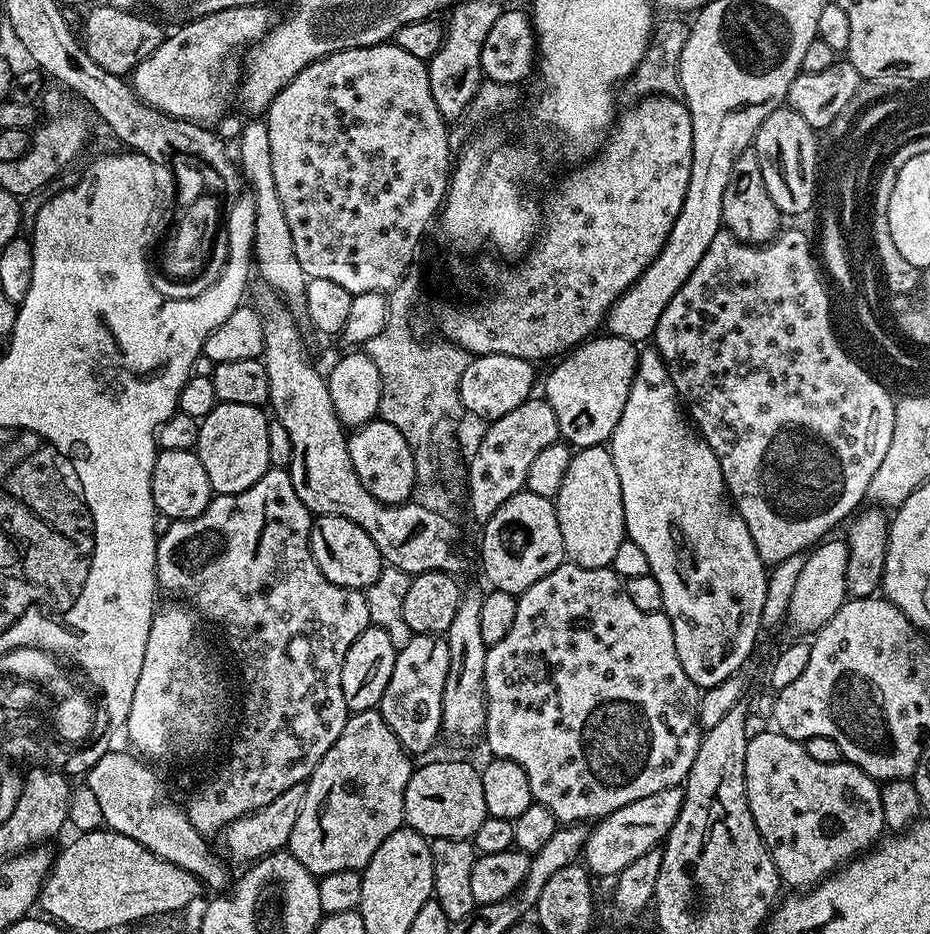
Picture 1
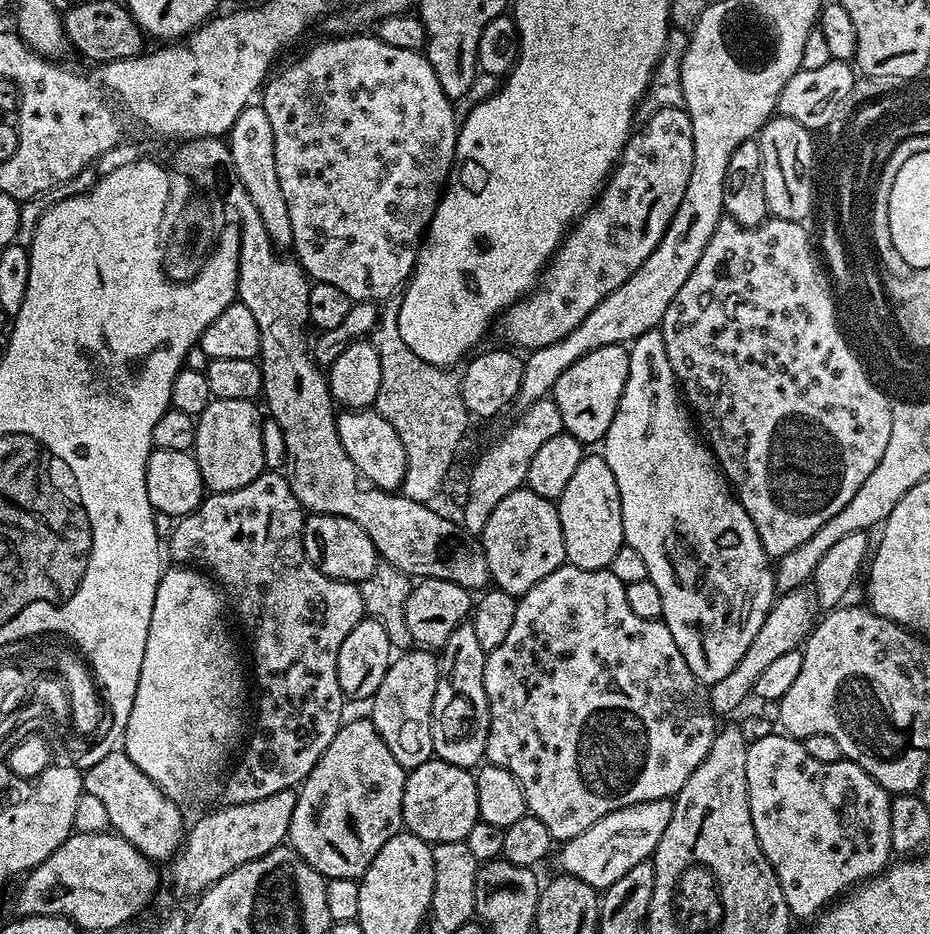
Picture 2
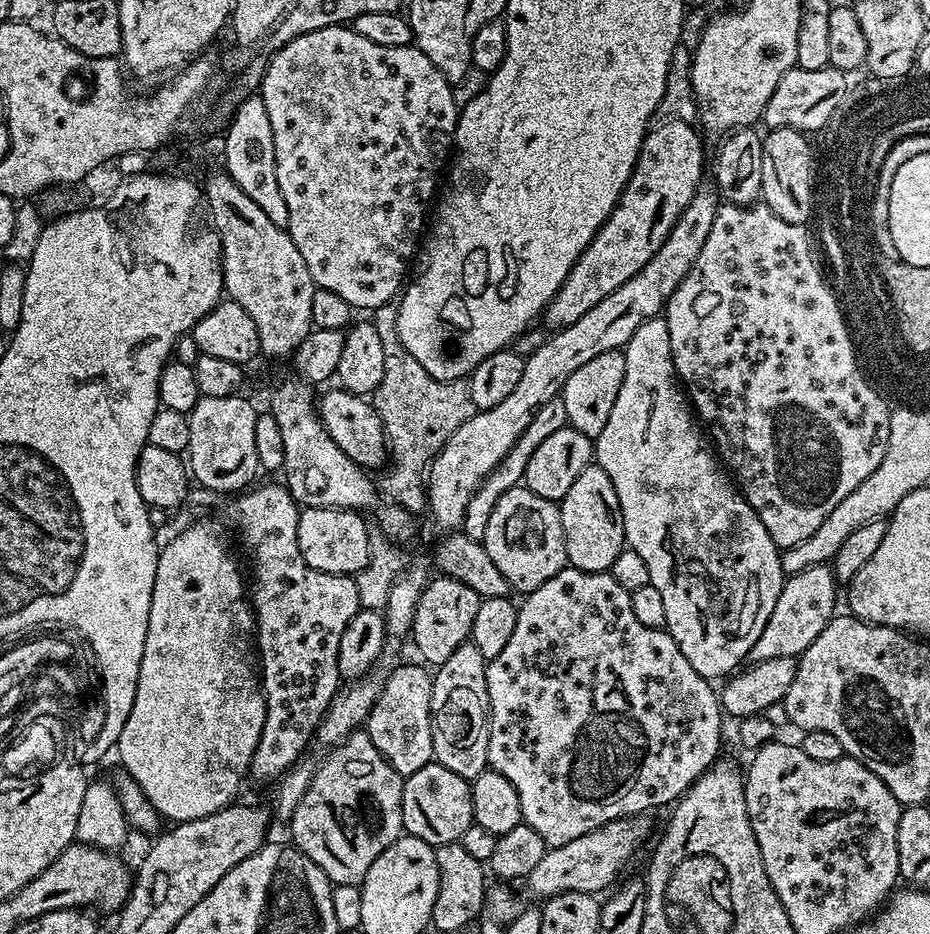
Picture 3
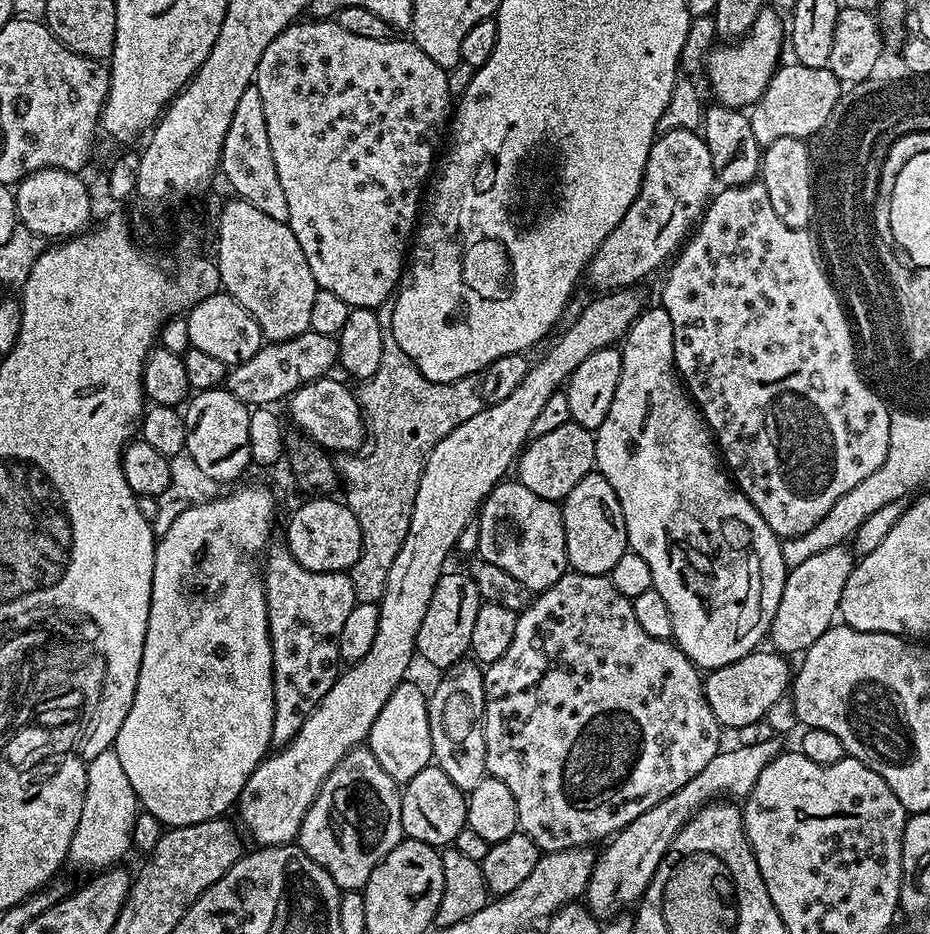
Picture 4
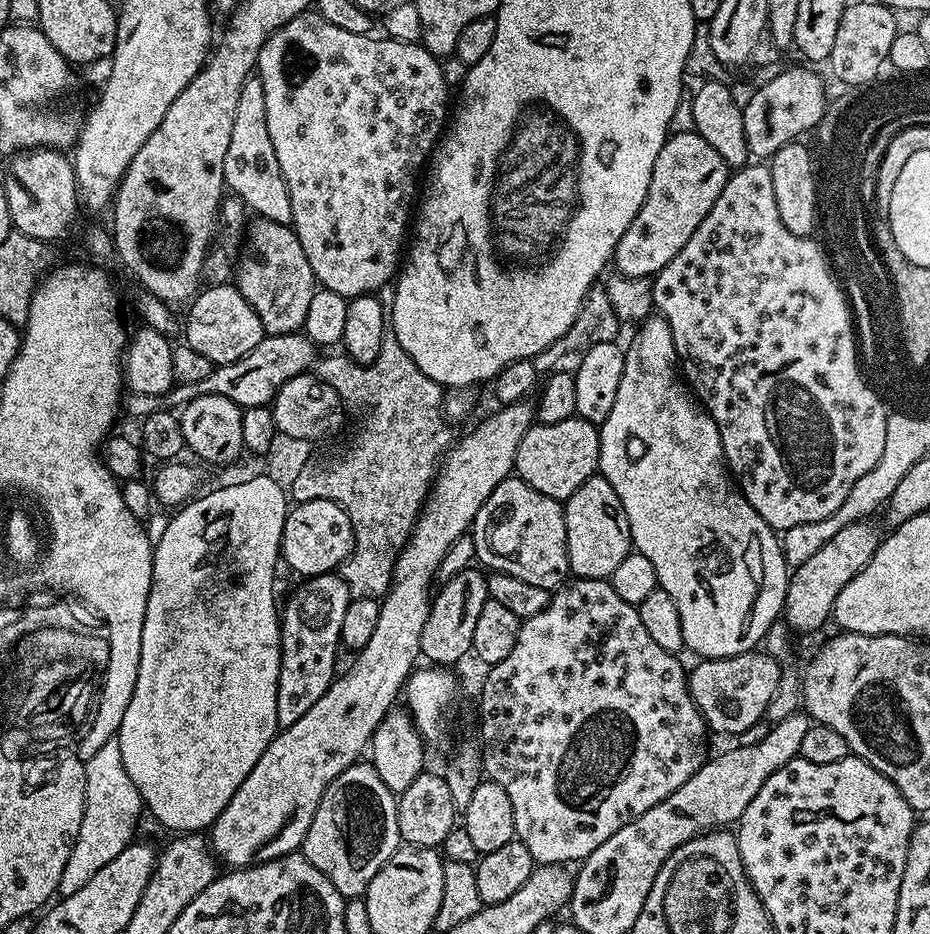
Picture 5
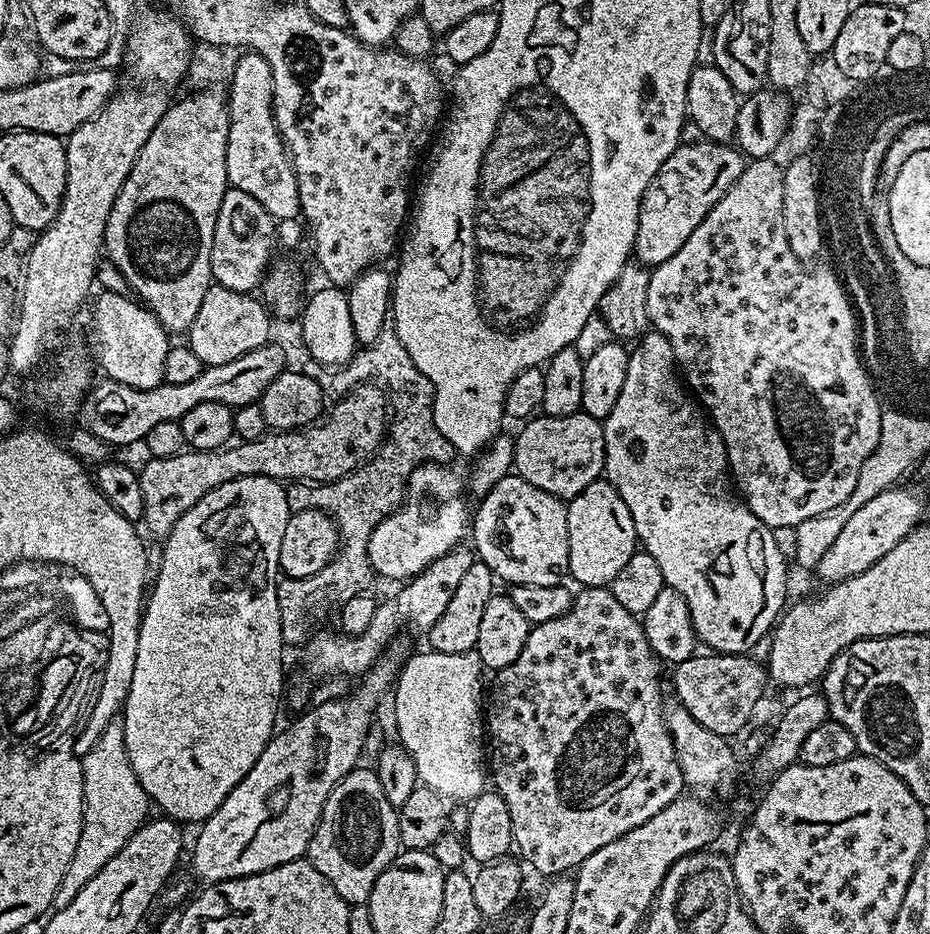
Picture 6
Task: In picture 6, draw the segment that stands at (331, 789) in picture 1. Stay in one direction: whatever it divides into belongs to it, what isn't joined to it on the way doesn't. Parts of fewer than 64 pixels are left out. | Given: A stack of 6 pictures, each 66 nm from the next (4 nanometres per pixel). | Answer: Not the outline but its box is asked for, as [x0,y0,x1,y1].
[306,766,401,906]

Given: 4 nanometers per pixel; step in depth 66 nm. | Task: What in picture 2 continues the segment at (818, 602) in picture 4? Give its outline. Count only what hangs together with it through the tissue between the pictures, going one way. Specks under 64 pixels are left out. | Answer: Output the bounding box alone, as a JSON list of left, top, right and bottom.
[708,587,817,718]

